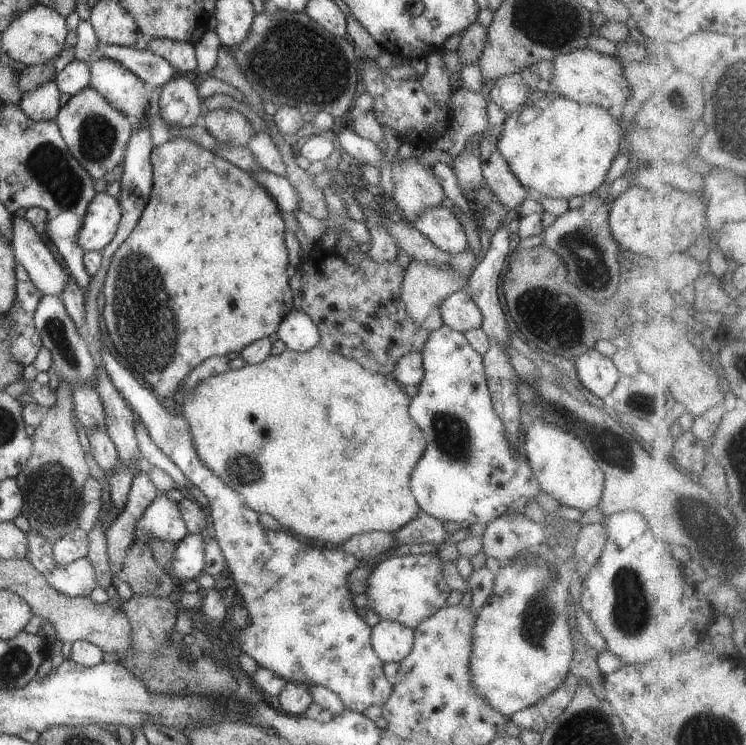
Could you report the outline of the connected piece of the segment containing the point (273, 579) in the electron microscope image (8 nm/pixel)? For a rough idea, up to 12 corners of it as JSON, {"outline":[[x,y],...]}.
{"outline":[[103,345],[151,440],[208,500],[250,615],[241,652],[362,713],[392,694],[347,576],[214,474]]}

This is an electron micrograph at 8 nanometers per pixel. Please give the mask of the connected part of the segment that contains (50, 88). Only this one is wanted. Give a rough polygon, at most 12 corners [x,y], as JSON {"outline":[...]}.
{"outline":[[55,81],[22,93],[19,107],[32,120],[50,122],[60,110]]}

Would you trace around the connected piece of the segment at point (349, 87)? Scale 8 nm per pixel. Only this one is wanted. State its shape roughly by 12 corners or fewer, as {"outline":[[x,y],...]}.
{"outline":[[302,12],[255,13],[228,50],[276,106],[340,118],[354,43]]}

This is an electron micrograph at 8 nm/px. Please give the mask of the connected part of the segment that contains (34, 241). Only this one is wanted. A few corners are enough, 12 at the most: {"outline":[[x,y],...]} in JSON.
{"outline":[[13,220],[17,264],[43,295],[59,297],[71,276],[32,223]]}

